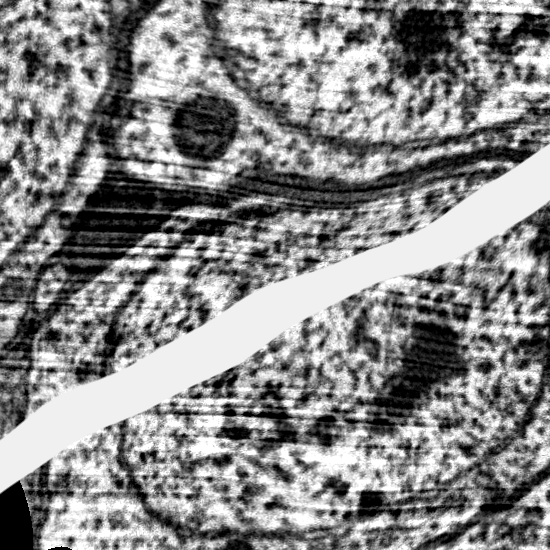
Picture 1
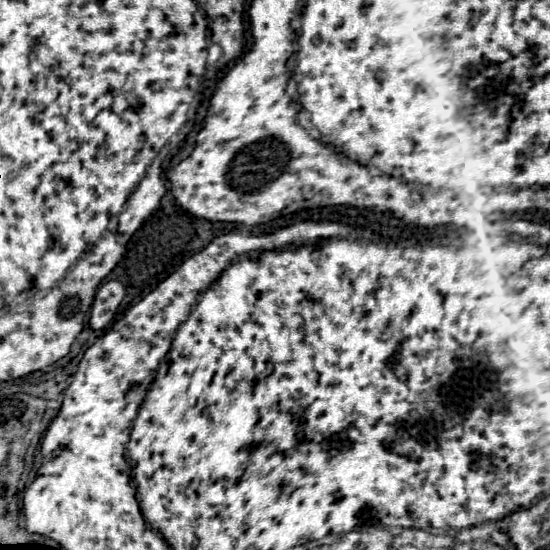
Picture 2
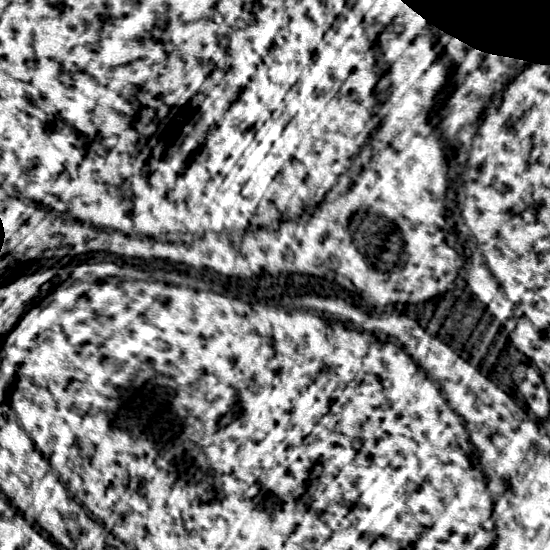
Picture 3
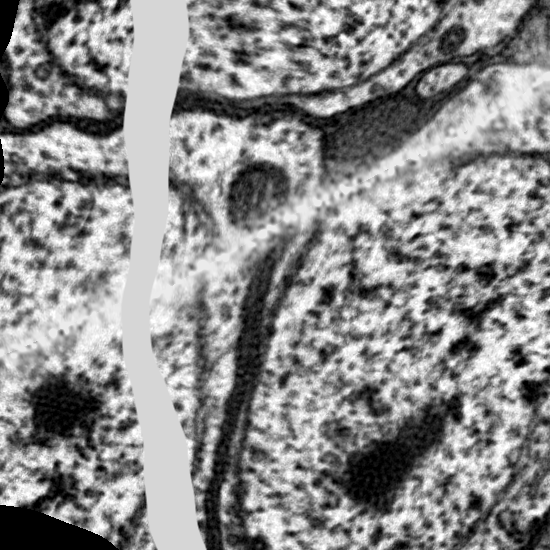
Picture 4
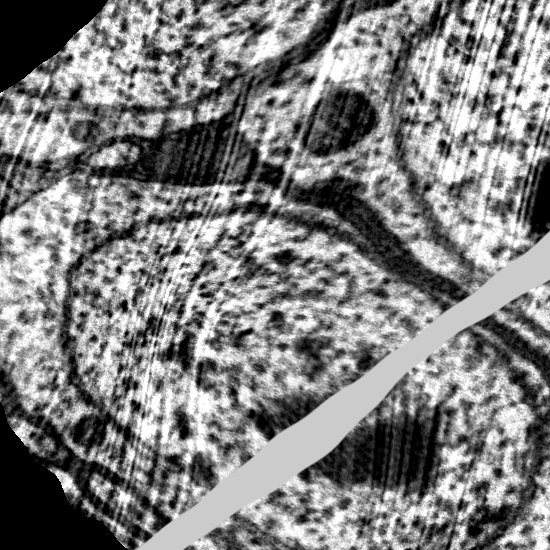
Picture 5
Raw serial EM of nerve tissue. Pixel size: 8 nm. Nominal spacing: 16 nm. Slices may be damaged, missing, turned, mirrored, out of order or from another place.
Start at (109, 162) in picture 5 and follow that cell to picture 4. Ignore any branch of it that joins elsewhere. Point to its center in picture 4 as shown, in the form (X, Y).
(436, 81)

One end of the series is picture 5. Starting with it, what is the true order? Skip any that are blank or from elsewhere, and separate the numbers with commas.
5, 4, 1, 3, 2

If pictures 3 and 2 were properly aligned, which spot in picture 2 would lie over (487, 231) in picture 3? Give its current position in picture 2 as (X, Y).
(153, 135)

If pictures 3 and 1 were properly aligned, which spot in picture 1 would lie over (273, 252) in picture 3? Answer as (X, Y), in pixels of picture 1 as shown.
(318, 160)

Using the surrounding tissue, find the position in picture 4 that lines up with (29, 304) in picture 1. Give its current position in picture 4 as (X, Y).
(460, 59)

